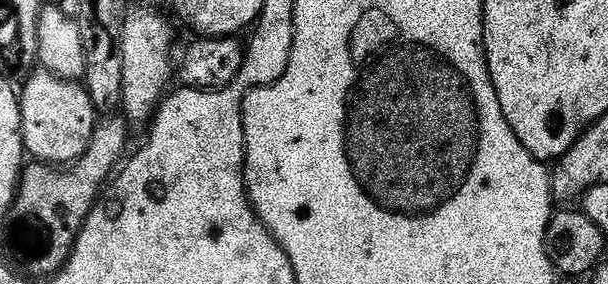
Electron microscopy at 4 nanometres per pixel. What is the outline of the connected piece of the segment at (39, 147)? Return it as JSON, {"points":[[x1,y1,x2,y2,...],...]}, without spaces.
{"points":[[45,79,42,85,37,85,29,94,24,94,21,101,21,142,26,162,61,169,75,163,87,151,88,141,91,139,95,124,95,116,93,117,92,111,89,110,90,102,88,100,80,101,69,89,72,88,66,87,56,80]]}

